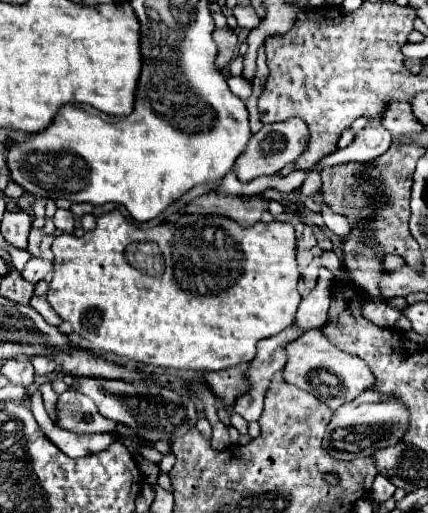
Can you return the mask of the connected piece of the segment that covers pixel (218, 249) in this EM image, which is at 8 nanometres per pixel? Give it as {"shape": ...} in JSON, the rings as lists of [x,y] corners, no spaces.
{"shape":[[[109,211],[97,217],[97,227],[88,231],[83,237],[75,237],[69,233],[63,233],[53,243],[53,279],[49,283],[47,301],[57,311],[57,315],[71,323],[73,331],[81,335],[91,349],[99,353],[113,353],[117,357],[123,357],[133,363],[163,367],[163,369],[191,369],[191,371],[219,371],[227,369],[239,363],[249,363],[249,359],[255,357],[255,345],[259,339],[271,337],[281,333],[285,327],[289,327],[295,321],[295,311],[301,301],[301,295],[297,291],[299,281],[299,269],[295,261],[295,231],[291,223],[271,221],[271,223],[255,223],[253,227],[241,227],[229,217],[223,215],[193,215],[185,225],[157,225],[145,231],[135,229],[129,225],[119,211]]]}

